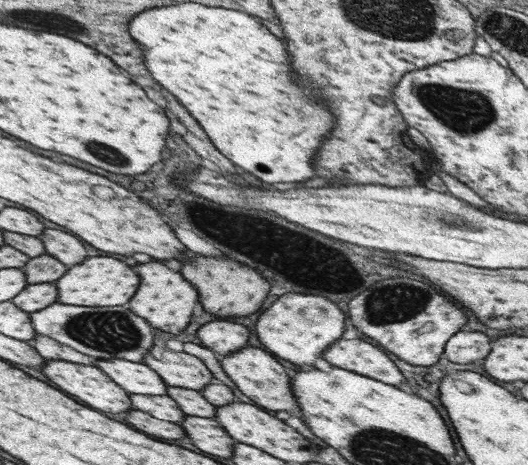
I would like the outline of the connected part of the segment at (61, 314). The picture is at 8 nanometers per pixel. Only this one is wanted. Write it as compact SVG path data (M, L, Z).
M56 302L29 314L36 332L94 359L144 361L145 353L153 347L150 322L124 307L78 307Z

